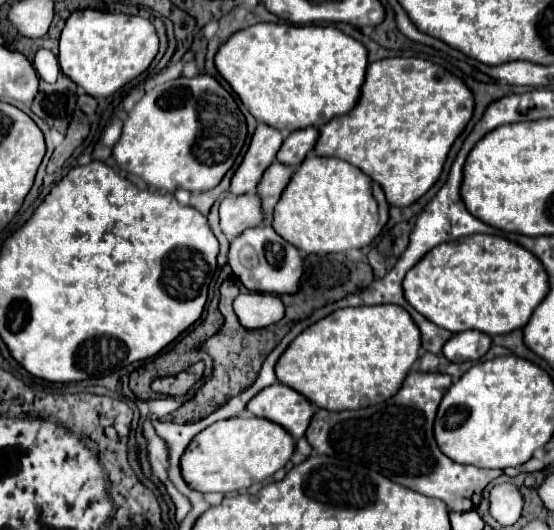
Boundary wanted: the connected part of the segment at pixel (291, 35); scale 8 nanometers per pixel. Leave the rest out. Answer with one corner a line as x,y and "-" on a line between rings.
257,23
247,29
235,31
217,49
215,67
257,121
291,133
303,127
321,127
335,115
343,115
355,107
361,93
361,83
365,79
367,49
335,27

